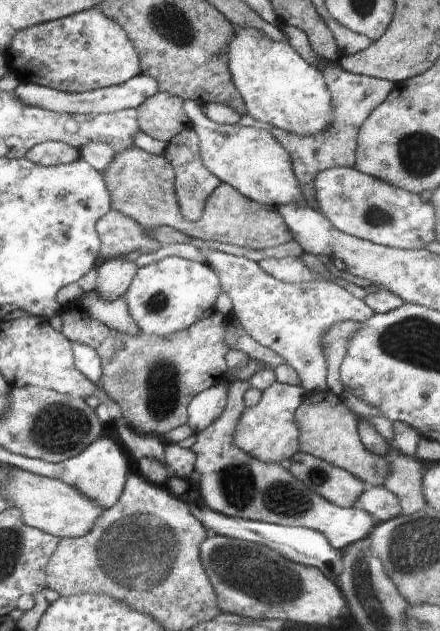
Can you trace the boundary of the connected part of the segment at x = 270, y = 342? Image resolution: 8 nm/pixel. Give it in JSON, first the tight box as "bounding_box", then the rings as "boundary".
{"bounding_box":[200,247,375,394],"boundary":[[[207,247],[200,250],[208,266],[217,275],[222,292],[232,300],[234,316],[246,333],[255,342],[279,355],[298,374],[306,394],[326,392],[328,364],[321,350],[321,336],[335,323],[362,322],[371,318],[375,312],[368,304],[334,281],[323,279],[305,284],[284,283],[265,274],[257,262],[242,256]]]}

